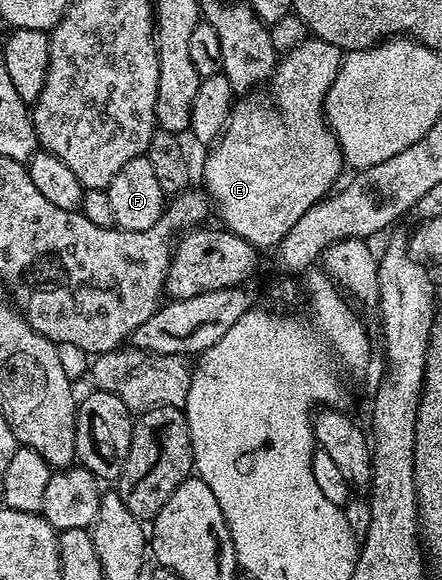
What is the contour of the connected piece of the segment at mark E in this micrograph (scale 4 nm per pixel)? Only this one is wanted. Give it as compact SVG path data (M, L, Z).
M307 39L281 54L268 78L270 93L254 91L243 96L243 101L235 100L225 129L209 146L210 154L202 165L202 181L213 208L214 205L218 208L218 217L222 220L219 222L259 251L265 251L269 245L270 248L278 246L284 235L292 231L296 219L339 184L338 176L344 170L342 148L326 122L324 110L326 93L340 71L343 56L343 50L317 39Z

